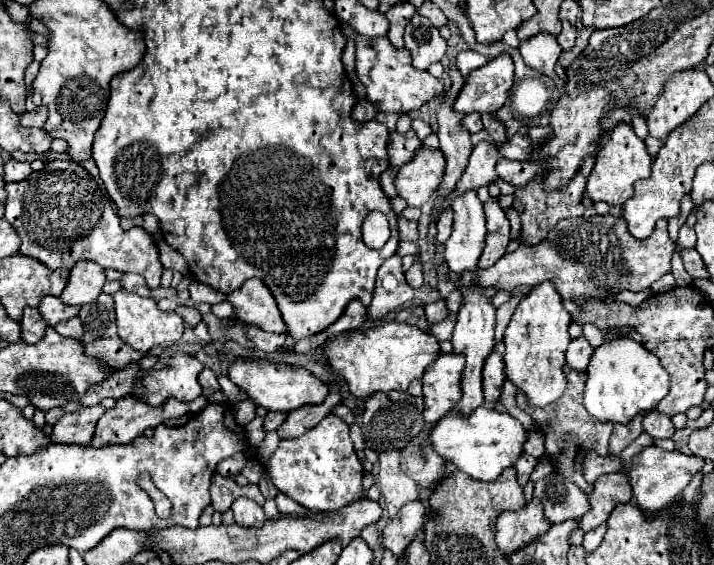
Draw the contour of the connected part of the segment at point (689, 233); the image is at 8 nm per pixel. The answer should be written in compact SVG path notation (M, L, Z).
M693 209L691 215L687 217L685 225L679 229L679 239L677 239L677 245L679 245L679 247L693 247L693 245L695 245L693 225L695 225L695 209Z

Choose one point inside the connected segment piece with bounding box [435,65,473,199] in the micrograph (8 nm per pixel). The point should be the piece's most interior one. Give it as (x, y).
(455, 143)

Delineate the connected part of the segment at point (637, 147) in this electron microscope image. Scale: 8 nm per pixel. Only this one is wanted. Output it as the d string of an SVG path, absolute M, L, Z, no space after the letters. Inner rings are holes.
M619 123L611 133L607 143L595 157L595 167L587 179L587 195L593 203L607 201L609 205L623 205L633 195L633 183L637 179L647 179L651 175L651 157L645 143L635 135L629 123Z

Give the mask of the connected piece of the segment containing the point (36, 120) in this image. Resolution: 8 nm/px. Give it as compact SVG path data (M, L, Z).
M35 107L35 111L25 111L21 115L21 125L23 127L43 127L47 119L47 107Z

